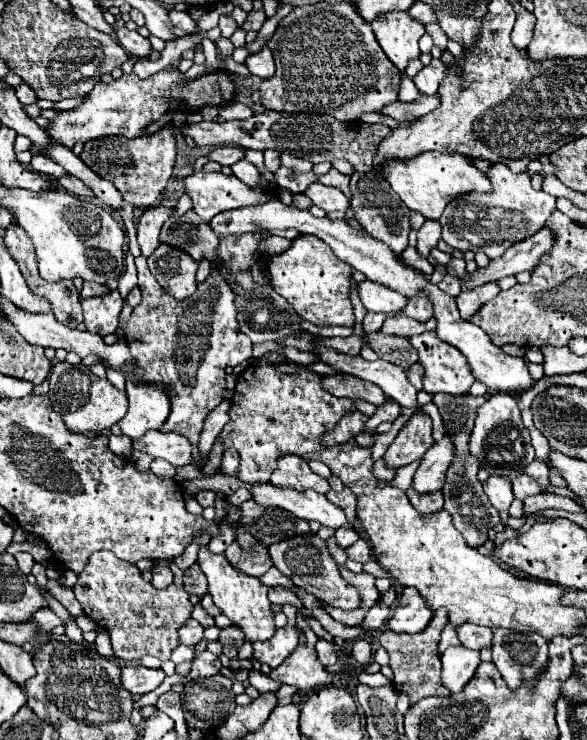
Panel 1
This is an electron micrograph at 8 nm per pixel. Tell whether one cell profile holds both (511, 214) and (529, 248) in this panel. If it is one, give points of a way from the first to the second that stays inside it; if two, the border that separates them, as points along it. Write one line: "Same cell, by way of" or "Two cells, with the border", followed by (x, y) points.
Two cells, with the border (491, 260), (498, 259), (508, 247), (527, 239), (530, 235), (535, 235), (536, 231), (543, 228)

